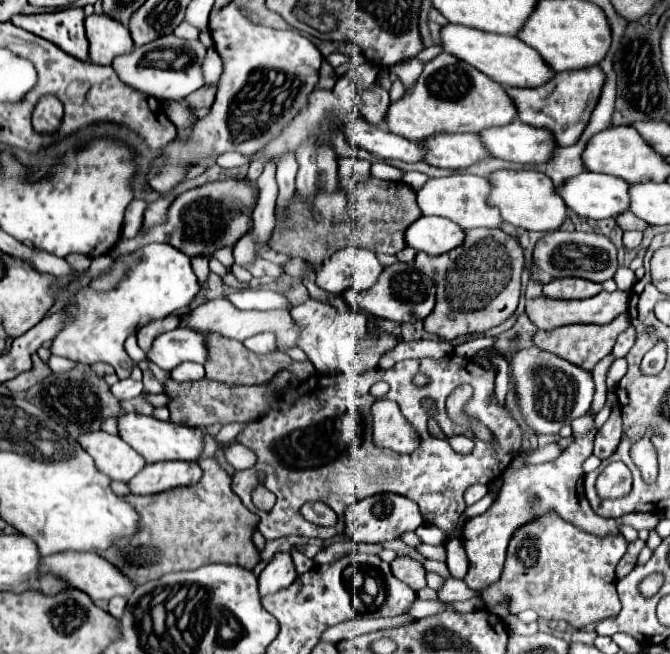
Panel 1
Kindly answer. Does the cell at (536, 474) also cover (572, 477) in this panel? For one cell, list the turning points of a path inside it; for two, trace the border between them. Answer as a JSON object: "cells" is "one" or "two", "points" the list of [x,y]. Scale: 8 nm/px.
{"cells":"one","points":[[554,477]]}

